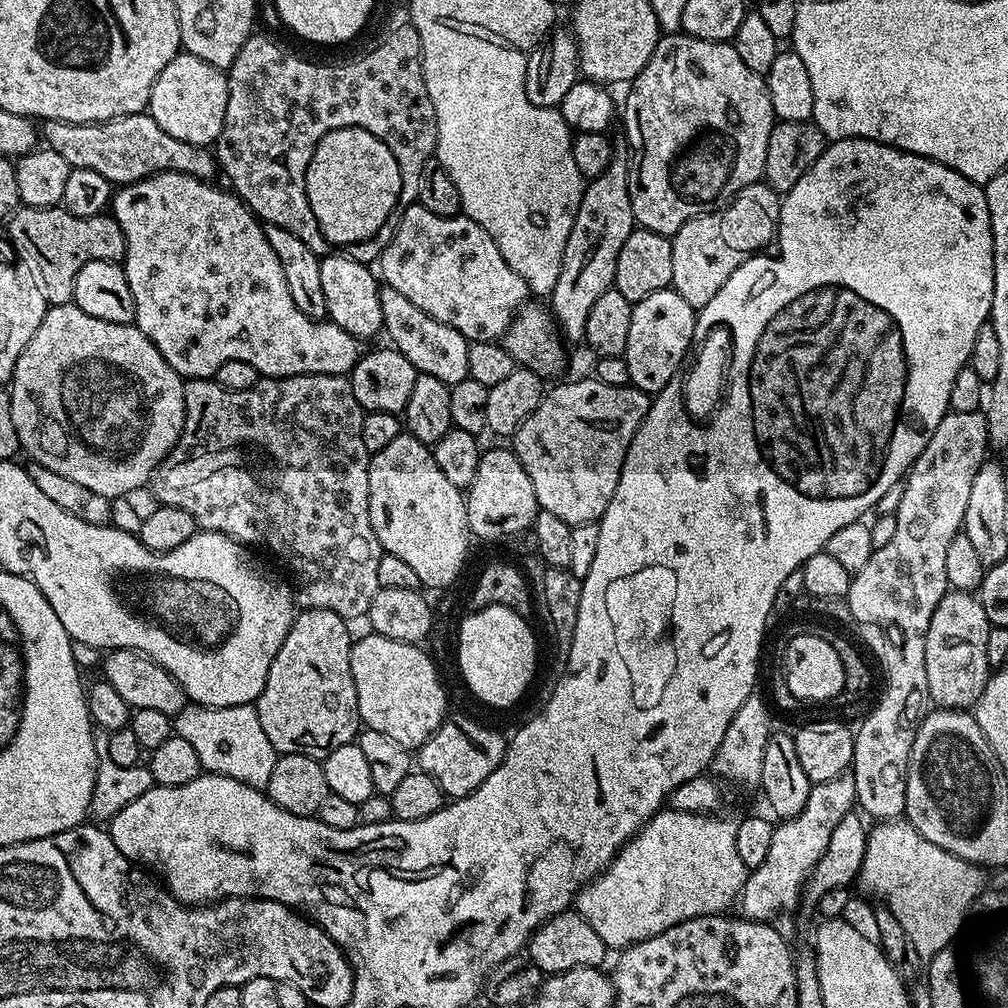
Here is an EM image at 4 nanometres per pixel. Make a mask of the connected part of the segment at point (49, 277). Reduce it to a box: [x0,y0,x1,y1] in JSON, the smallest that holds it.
[6,206,124,305]

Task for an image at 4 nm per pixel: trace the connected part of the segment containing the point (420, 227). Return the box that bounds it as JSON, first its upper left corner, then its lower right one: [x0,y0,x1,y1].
[378,202,530,342]

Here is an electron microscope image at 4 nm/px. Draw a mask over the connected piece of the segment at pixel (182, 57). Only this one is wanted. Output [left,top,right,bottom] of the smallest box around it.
[146,50,227,146]

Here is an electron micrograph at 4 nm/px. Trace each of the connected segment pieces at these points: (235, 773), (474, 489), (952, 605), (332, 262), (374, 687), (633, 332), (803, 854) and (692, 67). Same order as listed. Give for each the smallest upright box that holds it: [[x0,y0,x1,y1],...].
[[174,703,277,789],[466,447,538,540],[926,590,990,710],[320,254,384,342],[350,635,449,750],[624,287,697,394],[738,774,857,921],[622,34,774,238]]

